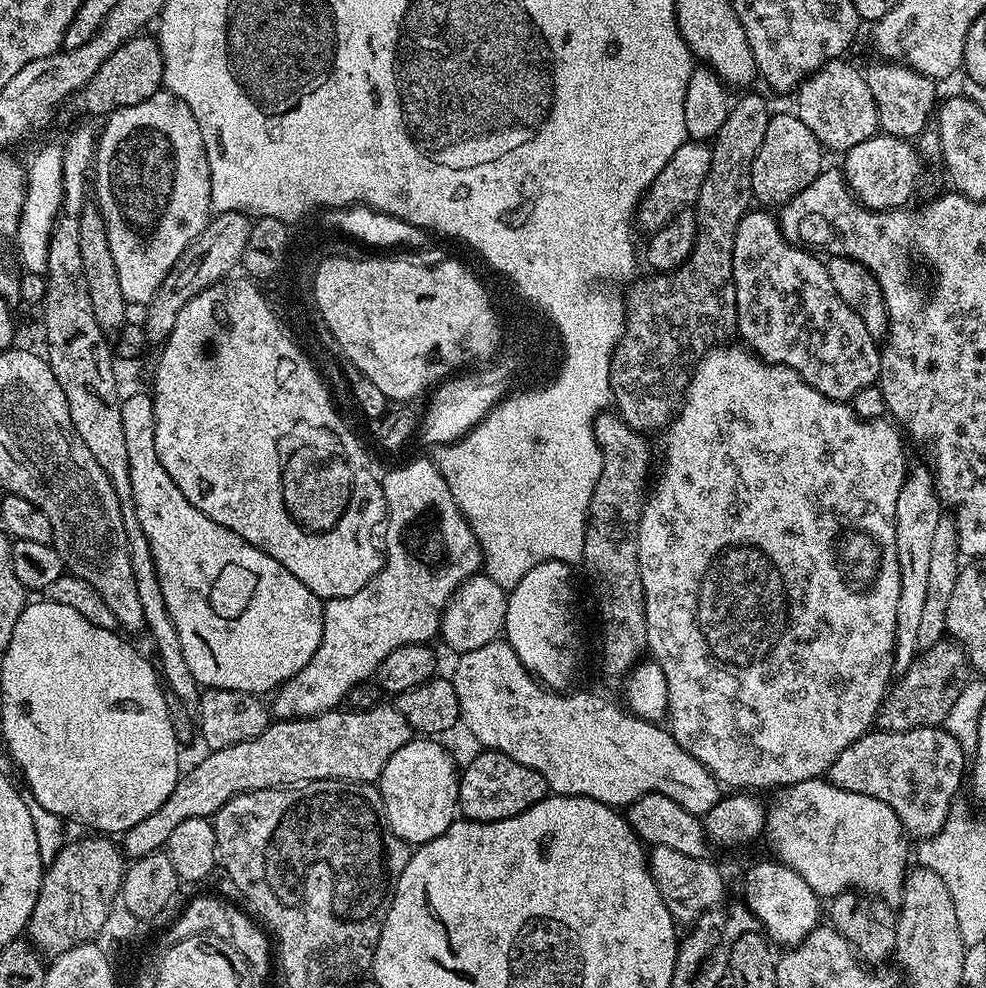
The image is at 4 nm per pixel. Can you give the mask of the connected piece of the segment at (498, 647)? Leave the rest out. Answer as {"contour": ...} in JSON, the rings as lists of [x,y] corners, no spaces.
{"contour":[[[507,640],[461,652],[457,660],[450,679],[458,694],[463,727],[468,727],[481,749],[501,752],[530,770],[538,770],[555,795],[585,796],[609,806],[627,806],[639,796],[657,792],[699,817],[719,802],[720,781],[678,746],[667,727],[641,720],[592,692],[561,694],[545,688],[518,662],[518,654]]]}

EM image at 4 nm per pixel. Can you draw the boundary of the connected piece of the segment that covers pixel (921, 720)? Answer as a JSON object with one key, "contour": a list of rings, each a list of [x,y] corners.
{"contour":[[[950,638],[940,640],[934,646],[918,652],[909,668],[899,673],[887,697],[880,703],[874,721],[875,727],[882,732],[905,732],[943,725],[958,694],[962,694],[969,682],[969,664],[966,651]]]}

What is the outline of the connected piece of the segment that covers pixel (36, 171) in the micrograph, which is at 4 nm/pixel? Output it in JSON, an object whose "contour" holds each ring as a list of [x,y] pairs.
{"contour":[[[56,146],[53,152],[40,152],[32,160],[32,168],[28,172],[28,189],[23,200],[22,214],[18,222],[18,230],[14,241],[14,248],[20,251],[20,260],[32,272],[47,273],[48,243],[52,232],[56,229],[56,220],[60,217],[64,207],[62,194],[62,154],[63,147]]]}

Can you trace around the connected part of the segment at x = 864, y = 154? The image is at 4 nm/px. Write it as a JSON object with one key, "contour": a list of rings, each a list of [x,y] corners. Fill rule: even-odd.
{"contour":[[[877,134],[866,138],[866,142],[858,142],[858,146],[843,153],[842,160],[842,171],[848,188],[859,203],[874,212],[904,208],[907,200],[916,192],[922,156],[909,141],[900,136]]]}

